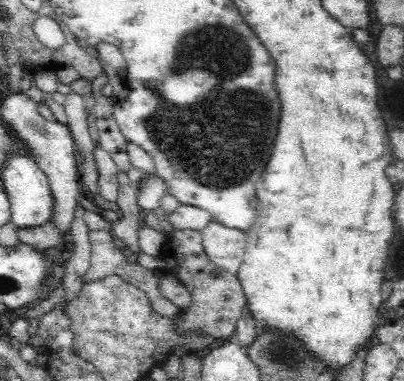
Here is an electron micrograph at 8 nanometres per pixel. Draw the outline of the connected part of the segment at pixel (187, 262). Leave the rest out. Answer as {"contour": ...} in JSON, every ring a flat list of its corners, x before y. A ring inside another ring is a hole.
{"contour":[[173,230,170,238,160,251,159,257,166,264,165,269,170,270,171,274,176,276,176,280,188,290,190,294,190,304,186,308,179,310,179,313,173,317,173,331,180,336,209,336,214,340,229,339,235,334,238,324,238,318,244,314,247,306,244,292,241,284,234,274,230,274,224,269,219,269,207,256,203,249,202,236,197,231,192,230]]}

